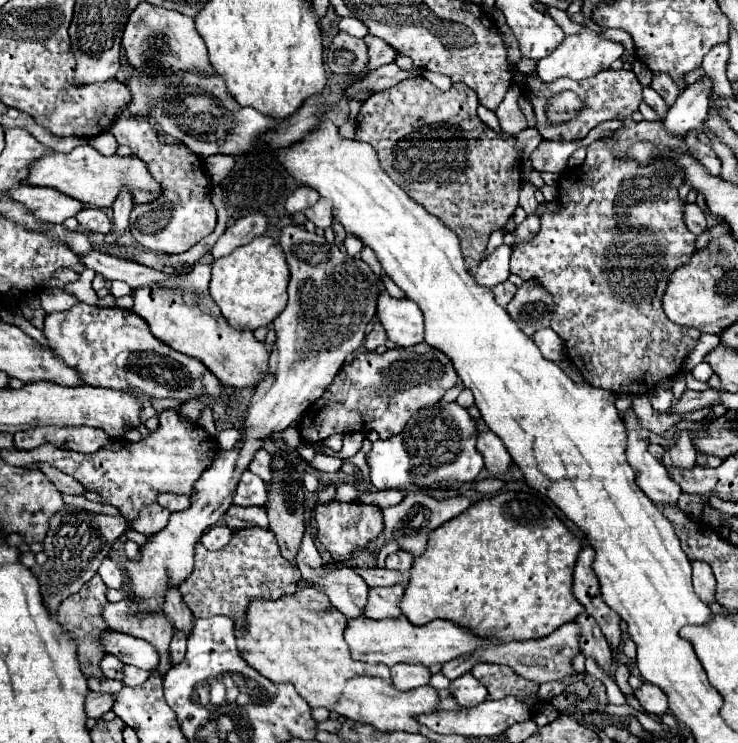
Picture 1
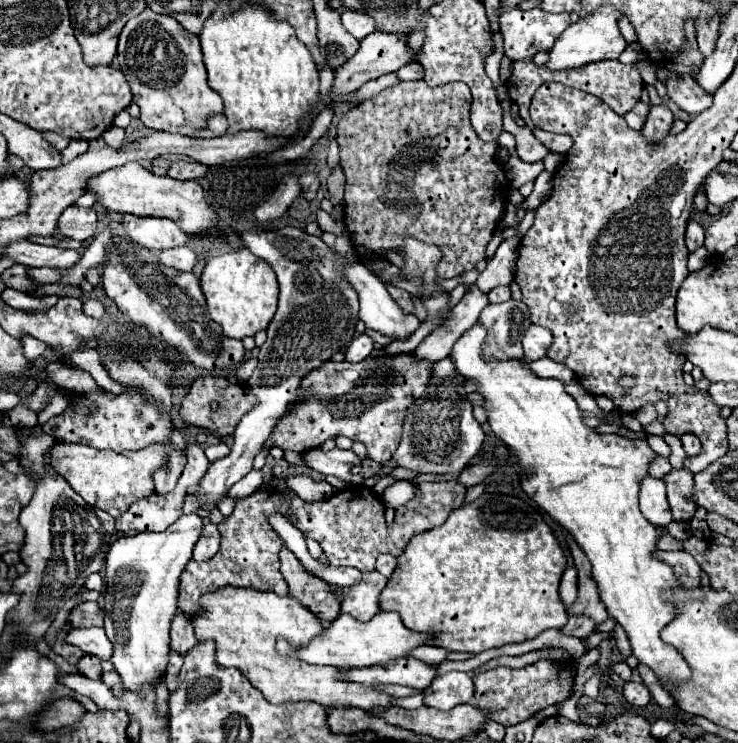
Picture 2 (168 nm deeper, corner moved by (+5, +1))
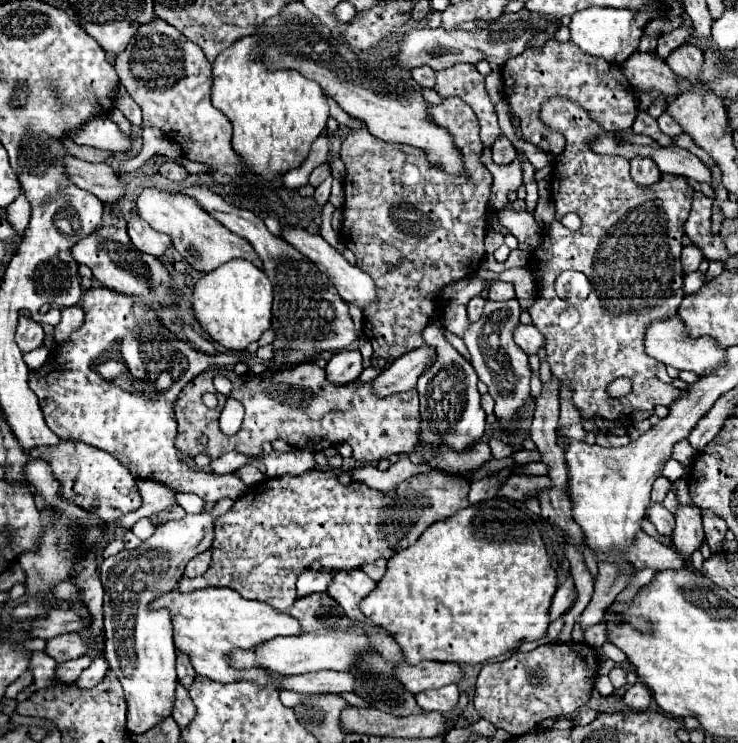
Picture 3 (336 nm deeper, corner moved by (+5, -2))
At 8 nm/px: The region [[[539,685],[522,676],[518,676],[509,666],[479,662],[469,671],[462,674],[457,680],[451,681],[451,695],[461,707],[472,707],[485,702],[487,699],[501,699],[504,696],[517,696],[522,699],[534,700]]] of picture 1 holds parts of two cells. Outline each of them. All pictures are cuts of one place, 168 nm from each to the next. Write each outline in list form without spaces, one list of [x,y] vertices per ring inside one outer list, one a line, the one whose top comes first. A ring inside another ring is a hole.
[[[479,662],[469,673],[486,686],[489,699],[501,699],[512,695],[532,701],[539,690],[538,684],[518,676],[506,665]]]
[[[470,673],[462,674],[457,680],[451,681],[450,693],[461,707],[472,707],[489,699],[486,686],[482,685]]]

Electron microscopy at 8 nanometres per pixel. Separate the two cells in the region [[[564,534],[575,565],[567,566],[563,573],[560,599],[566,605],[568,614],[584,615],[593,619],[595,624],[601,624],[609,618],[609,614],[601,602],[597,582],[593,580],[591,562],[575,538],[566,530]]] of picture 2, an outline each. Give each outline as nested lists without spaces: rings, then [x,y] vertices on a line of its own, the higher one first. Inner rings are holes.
[[[564,530],[564,534],[578,573],[577,599],[575,604],[567,608],[567,612],[571,615],[587,616],[593,619],[595,624],[601,624],[609,618],[609,614],[607,614],[605,604],[601,602],[597,582],[593,580],[591,562],[575,542],[575,538],[566,530]]]
[[[567,566],[559,587],[559,595],[566,608],[575,604],[578,595],[578,573],[575,566]]]

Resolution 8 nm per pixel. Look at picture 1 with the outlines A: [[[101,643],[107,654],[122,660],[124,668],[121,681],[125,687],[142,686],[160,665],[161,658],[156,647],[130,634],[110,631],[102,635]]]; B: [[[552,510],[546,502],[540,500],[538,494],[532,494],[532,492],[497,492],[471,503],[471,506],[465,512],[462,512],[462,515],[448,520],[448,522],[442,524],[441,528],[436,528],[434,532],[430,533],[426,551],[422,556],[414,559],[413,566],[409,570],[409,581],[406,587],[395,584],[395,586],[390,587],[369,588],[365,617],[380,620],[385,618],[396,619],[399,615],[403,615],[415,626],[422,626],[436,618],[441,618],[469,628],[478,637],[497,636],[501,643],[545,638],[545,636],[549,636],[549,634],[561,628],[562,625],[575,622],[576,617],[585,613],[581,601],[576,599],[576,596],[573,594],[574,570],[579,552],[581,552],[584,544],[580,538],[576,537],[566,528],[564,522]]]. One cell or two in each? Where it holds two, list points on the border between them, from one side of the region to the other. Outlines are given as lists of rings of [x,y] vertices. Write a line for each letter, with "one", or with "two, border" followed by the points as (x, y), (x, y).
A: two, border (124, 665), (131, 664), (153, 672)
B: two, border (405, 587), (398, 602), (402, 614)

